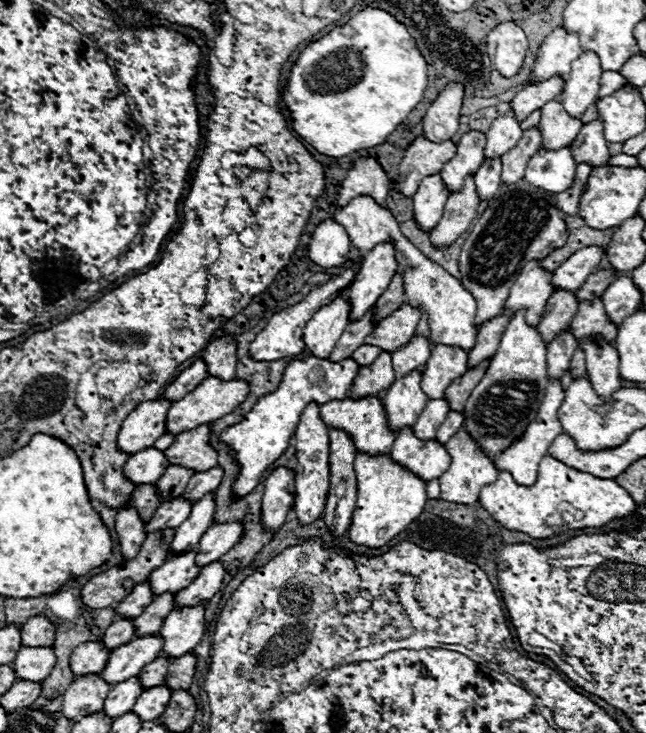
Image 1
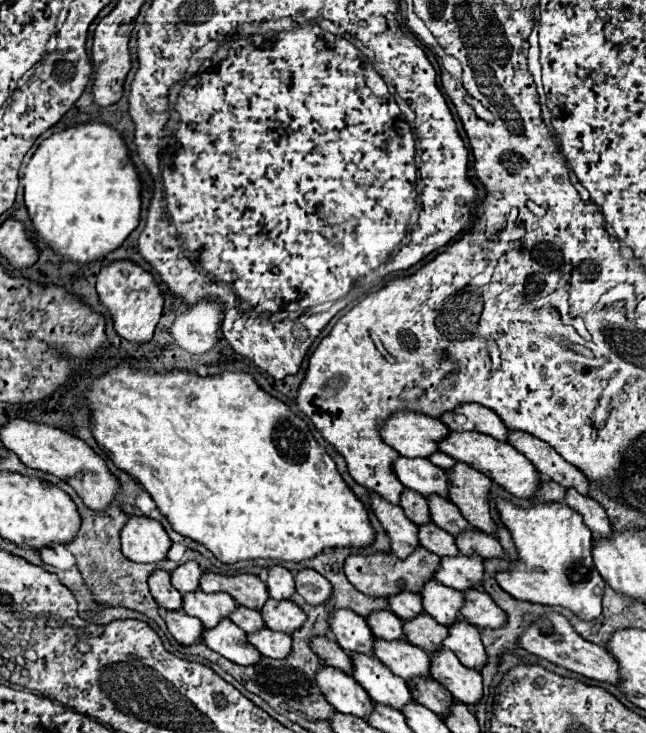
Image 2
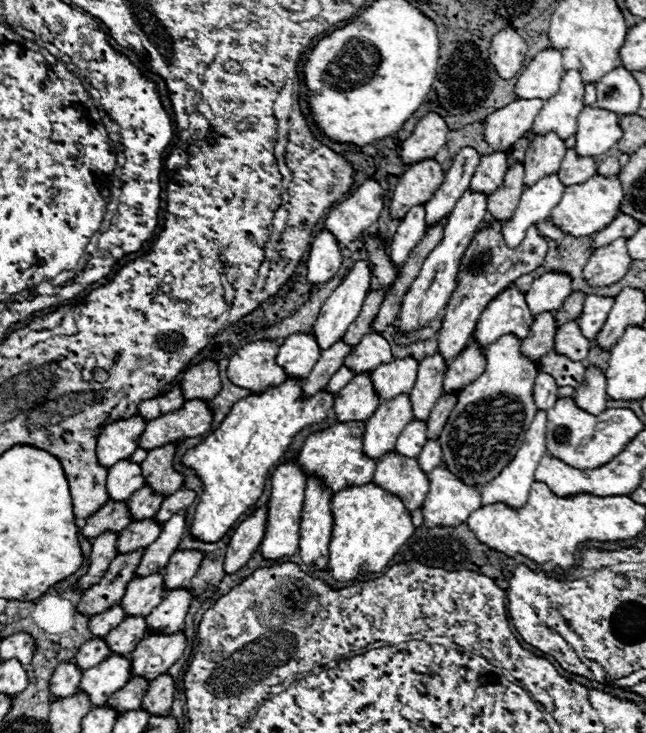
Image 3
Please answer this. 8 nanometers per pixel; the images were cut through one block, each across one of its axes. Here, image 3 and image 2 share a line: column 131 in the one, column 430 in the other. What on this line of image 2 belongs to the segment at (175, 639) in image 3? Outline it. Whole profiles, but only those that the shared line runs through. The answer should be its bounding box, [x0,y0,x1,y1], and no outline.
[430,650,482,706]

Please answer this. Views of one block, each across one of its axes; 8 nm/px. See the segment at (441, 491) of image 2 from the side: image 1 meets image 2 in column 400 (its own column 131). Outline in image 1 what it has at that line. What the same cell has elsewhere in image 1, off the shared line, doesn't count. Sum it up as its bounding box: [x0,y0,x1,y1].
[124,448,168,486]

